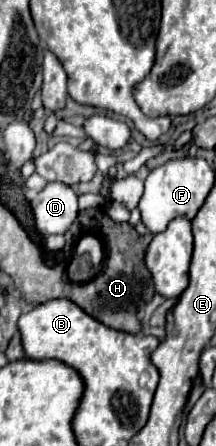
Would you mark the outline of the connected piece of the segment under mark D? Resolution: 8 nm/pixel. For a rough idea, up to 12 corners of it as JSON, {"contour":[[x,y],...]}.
{"contour":[[48,183],[32,201],[40,235],[66,233],[78,197]]}

